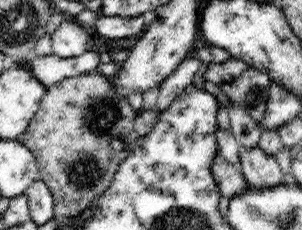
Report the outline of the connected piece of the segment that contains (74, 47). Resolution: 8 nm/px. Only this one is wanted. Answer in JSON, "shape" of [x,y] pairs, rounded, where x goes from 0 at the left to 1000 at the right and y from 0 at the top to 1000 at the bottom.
{"shape":[[[209,96],[166,165],[172,235],[202,252],[268,243],[281,226],[281,209],[288,209],[288,174],[295,174],[281,122],[255,113],[242,96]]]}

